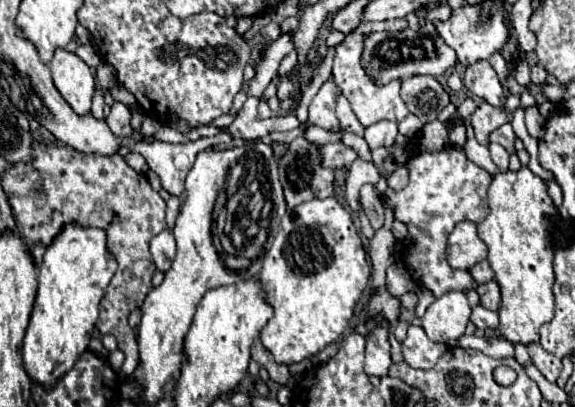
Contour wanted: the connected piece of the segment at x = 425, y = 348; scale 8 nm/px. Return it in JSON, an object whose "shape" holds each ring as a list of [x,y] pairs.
{"shape":[[[420,325],[408,327],[408,337],[402,343],[404,361],[408,365],[416,369],[432,369],[444,351],[446,351],[446,345],[430,341]]]}

